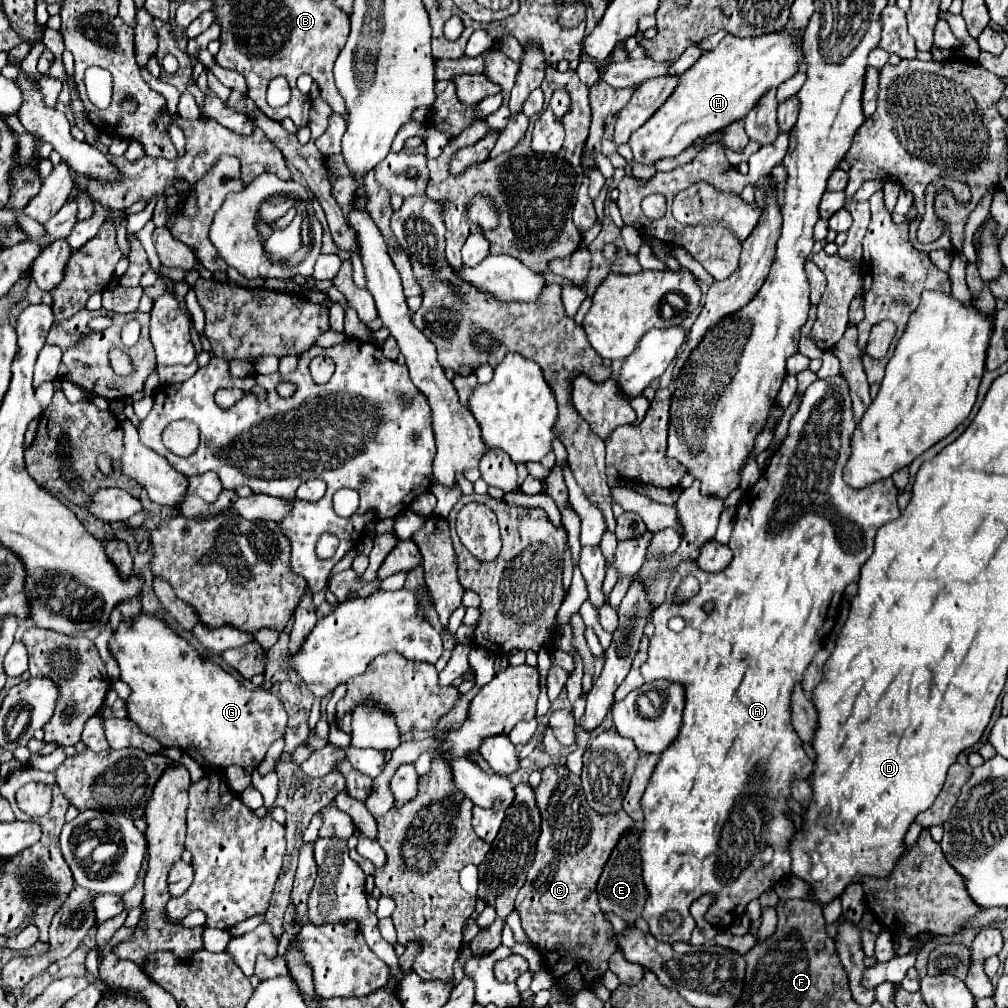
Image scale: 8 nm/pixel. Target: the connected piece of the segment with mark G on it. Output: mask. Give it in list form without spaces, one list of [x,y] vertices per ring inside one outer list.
[[[141,613],[131,623],[121,623],[109,643],[109,649],[119,663],[121,679],[131,687],[131,697],[127,699],[129,719],[137,723],[141,731],[153,735],[153,739],[157,739],[163,747],[193,747],[195,753],[213,767],[257,767],[265,759],[271,743],[287,733],[287,711],[279,697],[269,691],[249,691],[217,663],[201,659],[201,655],[185,639],[153,615]]]

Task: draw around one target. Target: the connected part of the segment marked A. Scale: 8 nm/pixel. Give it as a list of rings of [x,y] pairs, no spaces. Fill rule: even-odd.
[[[843,375],[817,379],[805,391],[801,407],[789,423],[789,433],[773,453],[769,467],[737,507],[735,527],[729,539],[733,559],[727,569],[721,573],[705,573],[695,561],[683,561],[667,587],[665,603],[661,603],[651,617],[655,635],[651,637],[649,657],[641,665],[643,679],[655,681],[663,677],[685,683],[681,733],[673,745],[661,753],[641,799],[645,813],[641,863],[643,881],[649,891],[643,919],[649,923],[651,935],[659,941],[689,941],[695,929],[689,907],[701,895],[711,893],[715,897],[705,919],[725,929],[743,915],[745,907],[741,905],[747,905],[771,889],[791,871],[789,839],[795,835],[793,819],[787,813],[791,785],[797,779],[809,779],[813,771],[813,761],[807,757],[791,725],[789,701],[793,687],[803,681],[813,655],[831,633],[845,587],[859,579],[863,563],[873,553],[875,533],[901,515],[893,479],[881,479],[863,489],[851,489],[843,481],[853,431],[855,421],[847,379],[843,379]],[[687,575],[697,577],[701,589],[685,603],[675,603],[677,587]],[[707,601],[715,603],[711,613],[703,611]],[[675,615],[685,619],[681,633],[673,633],[667,627],[667,621]],[[767,847],[773,849],[773,861],[765,865],[761,853]]]

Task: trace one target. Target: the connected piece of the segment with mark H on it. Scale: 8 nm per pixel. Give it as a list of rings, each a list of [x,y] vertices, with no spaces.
[[[787,29],[761,37],[725,35],[715,49],[705,51],[701,59],[681,75],[677,89],[665,105],[631,135],[633,161],[651,165],[661,157],[675,157],[695,139],[743,119],[767,91],[777,89],[797,73],[803,55],[803,39],[795,39]]]

